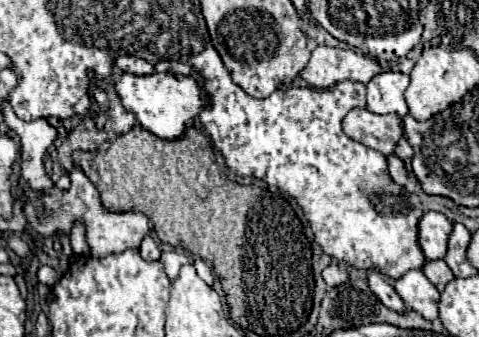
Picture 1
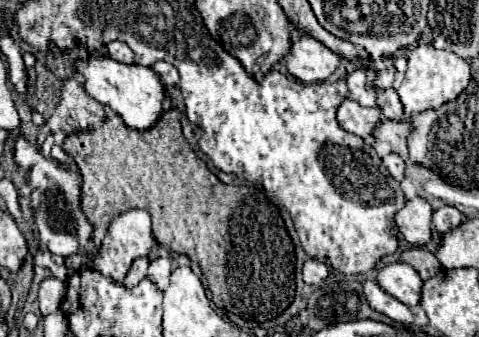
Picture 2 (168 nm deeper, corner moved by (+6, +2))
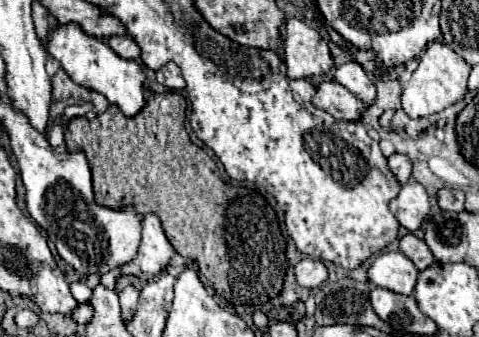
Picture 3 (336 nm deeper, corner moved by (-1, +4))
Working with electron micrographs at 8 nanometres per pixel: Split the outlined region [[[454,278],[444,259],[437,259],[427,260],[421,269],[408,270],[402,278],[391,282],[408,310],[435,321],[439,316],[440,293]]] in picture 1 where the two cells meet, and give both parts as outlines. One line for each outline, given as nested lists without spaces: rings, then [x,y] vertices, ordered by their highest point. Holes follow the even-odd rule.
[[[444,259],[427,260],[421,271],[423,275],[427,275],[427,279],[430,283],[434,284],[438,292],[443,292],[444,287],[450,280],[454,279],[454,273],[450,270],[450,267],[444,262]]]
[[[421,269],[408,270],[402,278],[391,282],[408,310],[417,312],[426,320],[438,319],[440,292],[430,283],[427,275],[423,275]]]

